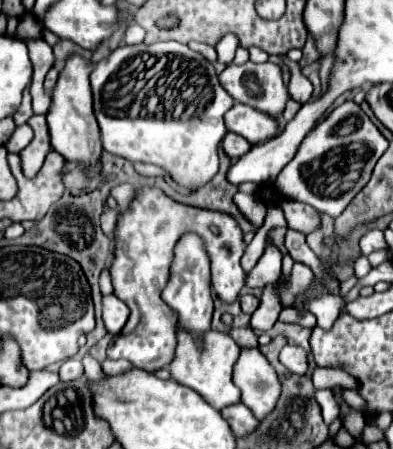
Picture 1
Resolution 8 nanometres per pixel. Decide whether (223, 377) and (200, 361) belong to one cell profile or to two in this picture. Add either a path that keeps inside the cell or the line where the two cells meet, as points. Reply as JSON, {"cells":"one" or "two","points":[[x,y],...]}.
{"cells":"one","points":[[211,370]]}

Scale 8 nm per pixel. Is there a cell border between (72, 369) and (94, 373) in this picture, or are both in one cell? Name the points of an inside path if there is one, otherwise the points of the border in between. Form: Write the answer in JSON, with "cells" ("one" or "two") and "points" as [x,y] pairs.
{"cells":"two","points":[[80,358],[82,364],[84,365],[84,377]]}

